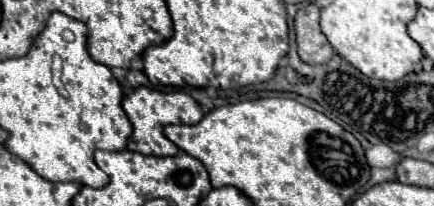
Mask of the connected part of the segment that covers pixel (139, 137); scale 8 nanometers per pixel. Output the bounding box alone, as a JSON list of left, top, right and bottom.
[122,88,204,156]

